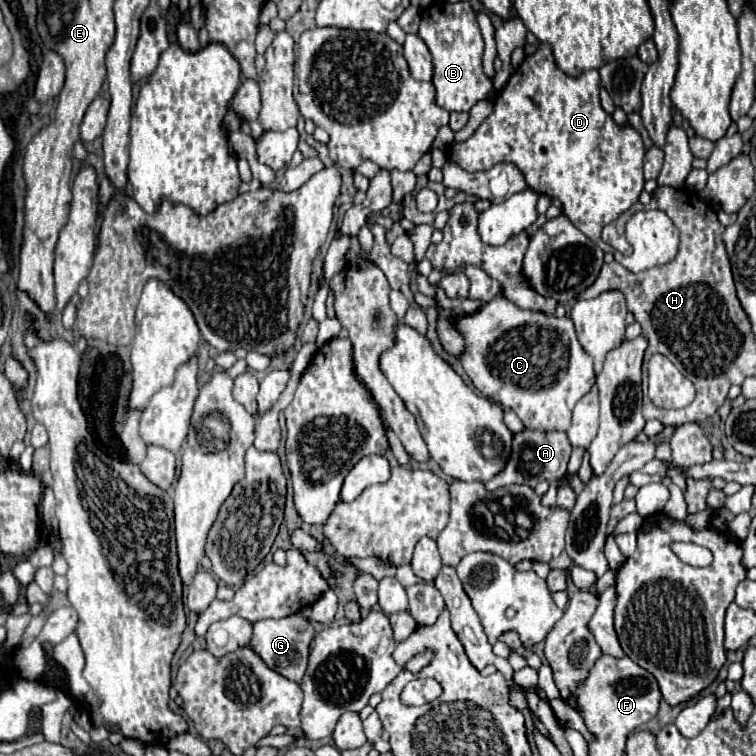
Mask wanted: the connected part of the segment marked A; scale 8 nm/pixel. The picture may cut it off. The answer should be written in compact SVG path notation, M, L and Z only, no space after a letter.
M525 428L523 432L513 436L513 446L511 446L511 456L507 460L507 468L503 468L503 472L499 472L499 476L489 480L485 484L485 488L497 490L501 486L509 486L509 484L527 484L527 486L535 488L541 480L553 482L567 472L569 454L571 454L571 442L567 440L565 432L535 432L535 430Z

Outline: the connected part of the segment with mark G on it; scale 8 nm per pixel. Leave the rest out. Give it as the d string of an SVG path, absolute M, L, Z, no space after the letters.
M293 614L281 620L259 620L255 622L253 628L253 638L251 638L251 648L265 660L265 664L273 670L277 670L281 676L301 682L305 670L307 670L307 660L309 660L309 646L315 636L313 626L309 624L307 618Z

